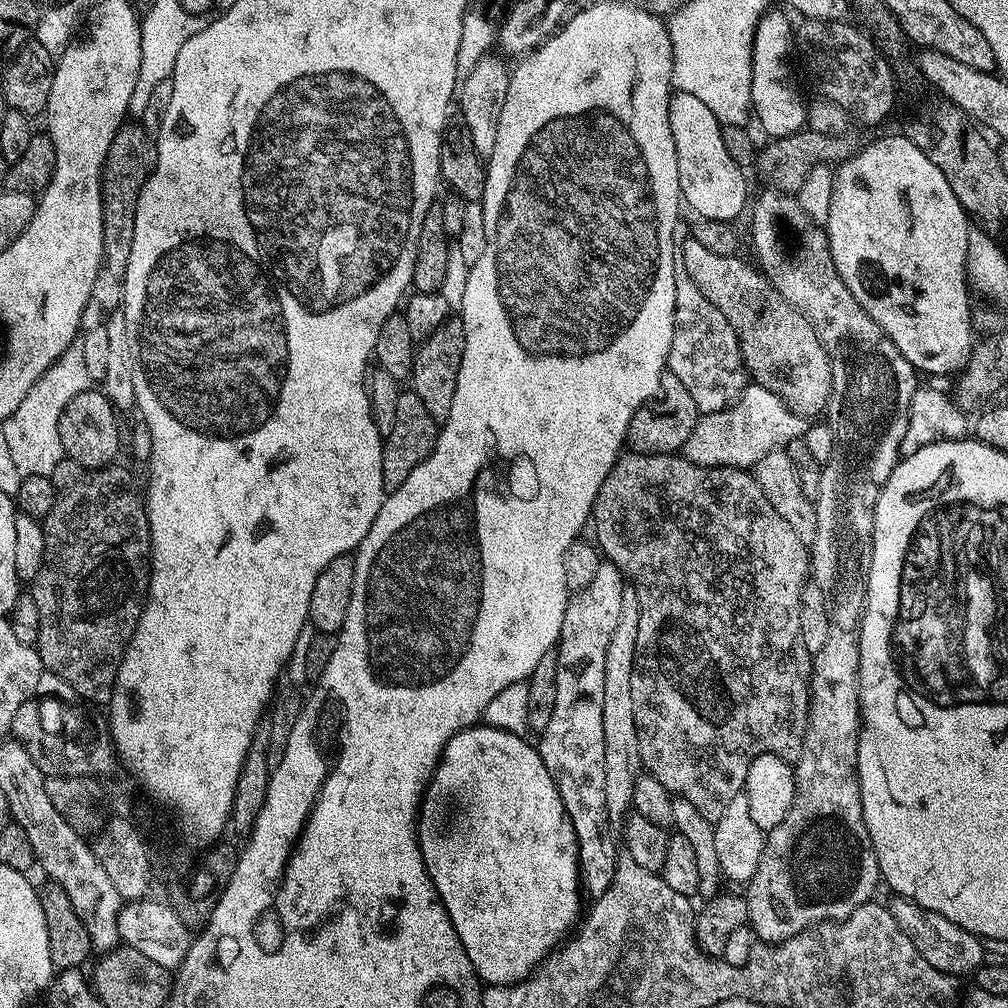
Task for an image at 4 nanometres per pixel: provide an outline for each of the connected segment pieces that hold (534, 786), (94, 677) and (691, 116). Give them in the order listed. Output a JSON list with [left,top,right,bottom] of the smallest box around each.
[[416,726,582,986],[30,458,152,706],[670,91,749,221]]

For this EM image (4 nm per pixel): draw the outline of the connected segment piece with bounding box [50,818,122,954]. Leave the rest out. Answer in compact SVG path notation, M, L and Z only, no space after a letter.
M56 818L50 827L52 836L52 876L51 883L62 886L74 906L74 914L82 918L86 926L86 934L90 934L90 942L97 953L111 951L121 943L118 934L118 914L122 901L118 890L110 883L102 862L96 857L93 845L83 836L79 836L74 826L66 826Z

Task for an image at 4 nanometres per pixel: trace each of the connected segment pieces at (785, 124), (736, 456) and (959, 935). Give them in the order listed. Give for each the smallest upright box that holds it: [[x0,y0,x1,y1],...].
[[751,9,807,139],[682,382,809,470],[890,898,985,978]]

